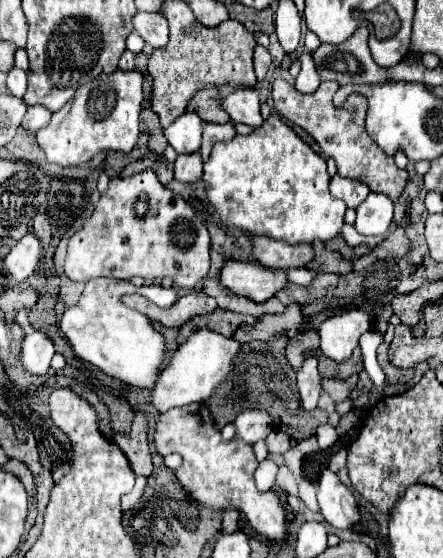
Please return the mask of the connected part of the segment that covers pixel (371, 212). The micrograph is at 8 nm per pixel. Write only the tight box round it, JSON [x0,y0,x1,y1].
[354,193,394,235]

